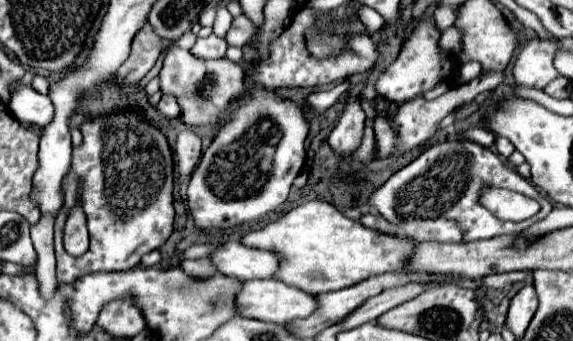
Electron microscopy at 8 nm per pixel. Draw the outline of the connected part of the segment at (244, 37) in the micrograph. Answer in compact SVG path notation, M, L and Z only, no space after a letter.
M238 16L234 18L234 24L226 34L226 42L230 46L244 46L254 34L256 34L256 26L250 22L250 18Z

